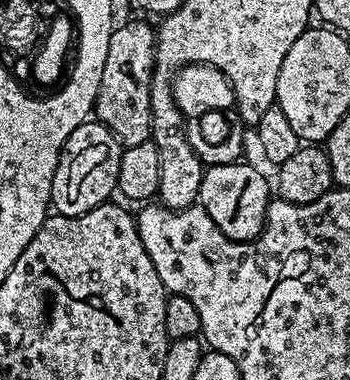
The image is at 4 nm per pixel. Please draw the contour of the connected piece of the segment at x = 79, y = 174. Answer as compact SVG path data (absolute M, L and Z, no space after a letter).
M88 120L73 128L61 148L57 168L53 172L50 205L54 213L67 218L79 218L108 201L117 190L120 153L121 147L113 132L109 132L109 128L99 122Z

